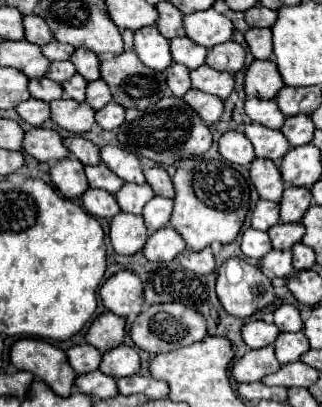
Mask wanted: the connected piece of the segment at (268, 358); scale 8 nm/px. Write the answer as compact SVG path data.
M263 347L263 349L251 349L243 355L233 365L233 377L239 383L251 383L251 381L261 381L265 375L275 373L281 367L281 363L275 357L273 347Z

